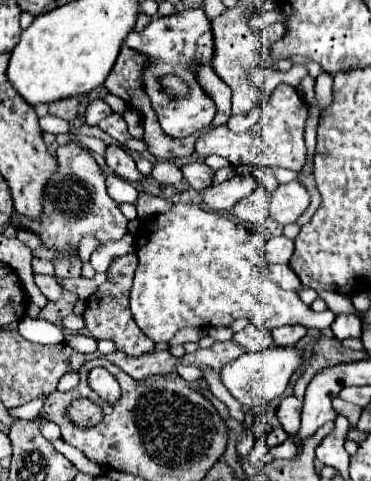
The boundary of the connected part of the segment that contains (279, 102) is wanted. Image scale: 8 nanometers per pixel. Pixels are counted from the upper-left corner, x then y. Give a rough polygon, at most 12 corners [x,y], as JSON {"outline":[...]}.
{"outline":[[277,85],[245,133],[227,125],[197,139],[199,155],[233,167],[305,165],[309,105]]}

